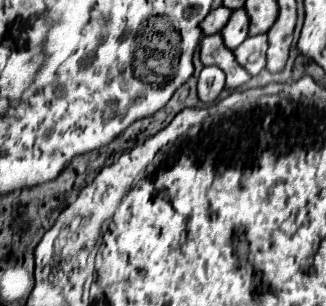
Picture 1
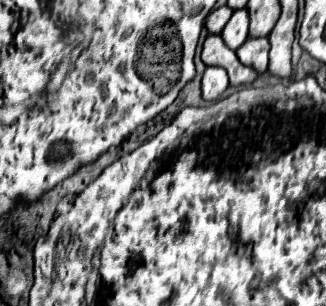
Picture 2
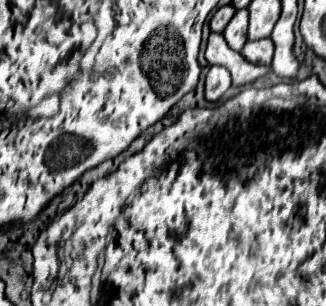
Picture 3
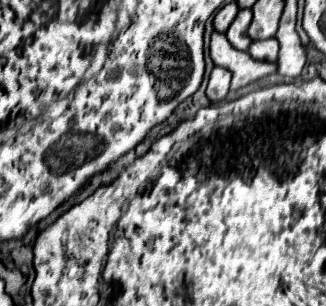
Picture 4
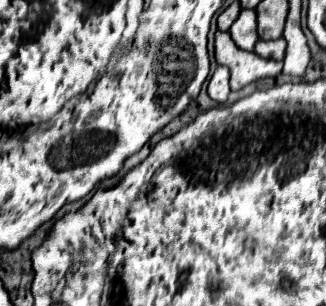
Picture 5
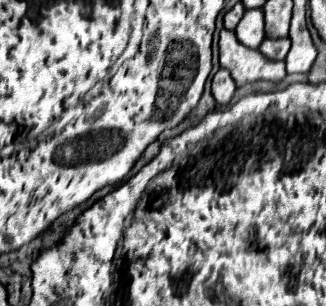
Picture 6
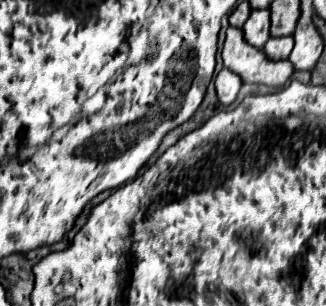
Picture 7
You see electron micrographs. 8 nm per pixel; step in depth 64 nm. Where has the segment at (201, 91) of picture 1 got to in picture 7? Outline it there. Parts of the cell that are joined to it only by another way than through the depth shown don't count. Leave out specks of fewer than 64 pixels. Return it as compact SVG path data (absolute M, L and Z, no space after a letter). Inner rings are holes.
M224 68L218 76L216 76L216 94L218 94L218 100L228 106L236 100L238 92L242 88L242 78L236 76L234 72L230 72L228 68Z

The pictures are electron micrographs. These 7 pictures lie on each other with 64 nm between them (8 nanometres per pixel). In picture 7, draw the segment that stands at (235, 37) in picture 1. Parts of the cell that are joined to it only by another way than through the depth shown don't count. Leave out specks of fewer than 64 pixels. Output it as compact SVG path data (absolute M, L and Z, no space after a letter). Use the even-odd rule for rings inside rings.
M270 10L252 12L252 16L244 24L244 38L256 48L264 48L266 40L270 38Z

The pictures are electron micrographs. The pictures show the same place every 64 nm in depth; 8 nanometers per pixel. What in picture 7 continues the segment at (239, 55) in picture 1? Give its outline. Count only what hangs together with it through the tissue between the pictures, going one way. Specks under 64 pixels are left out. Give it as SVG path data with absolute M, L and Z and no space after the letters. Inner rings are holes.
M282 36L282 38L270 38L264 46L264 52L272 60L284 60L290 56L294 48L294 38L292 36Z

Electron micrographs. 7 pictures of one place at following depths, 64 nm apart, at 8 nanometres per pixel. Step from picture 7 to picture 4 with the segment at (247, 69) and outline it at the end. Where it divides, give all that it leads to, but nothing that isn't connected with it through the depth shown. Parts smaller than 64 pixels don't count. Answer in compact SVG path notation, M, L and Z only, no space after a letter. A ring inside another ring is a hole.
M214 32L210 40L210 56L216 66L222 66L232 72L232 86L230 90L244 88L250 82L256 82L268 74L274 74L278 68L274 62L260 62L254 60L248 52L236 50L226 34Z

